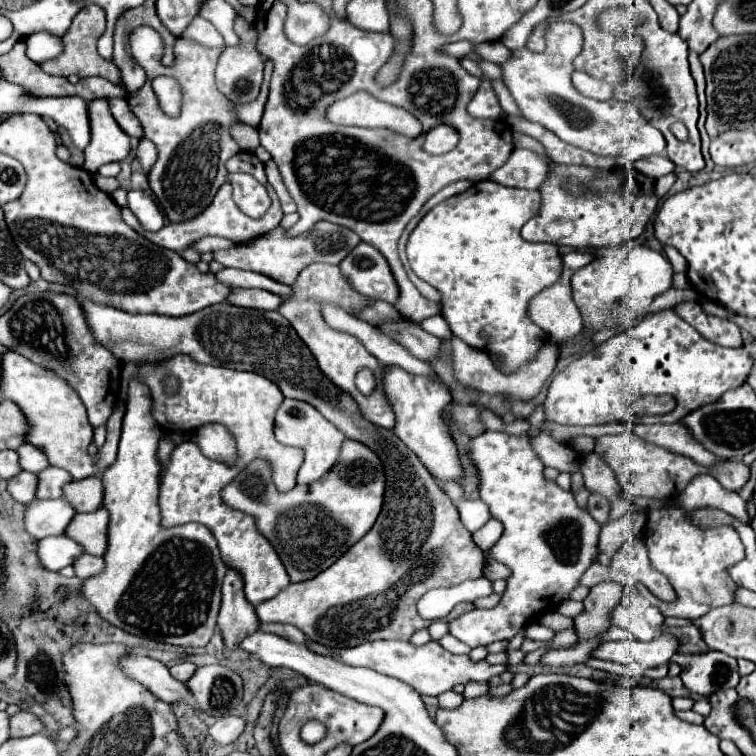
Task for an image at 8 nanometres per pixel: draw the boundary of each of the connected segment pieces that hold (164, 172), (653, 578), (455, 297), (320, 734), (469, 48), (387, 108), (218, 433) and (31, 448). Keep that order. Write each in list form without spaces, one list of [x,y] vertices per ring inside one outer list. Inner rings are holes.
[[[141,25],[129,35],[129,47],[137,65],[141,65],[147,73],[145,85],[137,91],[135,97],[129,99],[133,113],[139,117],[145,137],[151,139],[157,147],[157,161],[149,171],[149,187],[159,199],[167,219],[175,221],[189,221],[197,217],[215,197],[219,187],[227,181],[225,161],[239,151],[239,145],[231,137],[231,125],[239,123],[233,103],[223,97],[223,93],[215,87],[215,65],[223,49],[207,49],[195,41],[181,39],[175,41],[173,53],[175,63],[171,67],[163,67],[159,63],[163,53],[161,37],[155,29]],[[157,75],[171,75],[179,79],[183,87],[183,105],[179,117],[169,117],[159,109],[157,95],[151,89],[151,81]]]
[[[627,541],[615,555],[609,567],[593,563],[580,579],[580,585],[591,587],[605,579],[617,581],[621,585],[643,583],[657,599],[675,601],[675,591],[667,577],[657,569],[651,569],[647,547],[641,541]]]
[[[489,179],[479,181],[467,191],[435,205],[419,221],[407,241],[411,269],[417,277],[441,291],[443,317],[451,331],[469,347],[495,357],[493,361],[505,375],[511,375],[533,361],[543,349],[543,341],[555,343],[559,351],[563,351],[567,345],[577,345],[589,333],[607,327],[607,321],[611,321],[611,317],[595,305],[591,287],[593,269],[601,269],[605,257],[591,261],[572,277],[573,299],[583,317],[583,331],[575,335],[575,339],[559,343],[529,319],[529,301],[551,287],[563,271],[563,259],[557,245],[529,243],[519,233],[521,225],[539,211],[539,205],[539,191],[505,187]]]
[[[307,721],[305,725],[303,725],[303,729],[301,729],[301,737],[303,737],[303,741],[305,743],[317,743],[319,739],[323,739],[327,735],[327,727],[323,725],[323,723],[319,723],[319,721]]]
[[[457,41],[457,43],[449,43],[449,45],[443,45],[443,53],[449,53],[453,57],[465,57],[469,53],[475,51],[475,45],[469,43],[469,41]]]
[[[361,91],[329,105],[325,111],[325,119],[337,125],[387,127],[407,137],[417,137],[421,133],[421,125],[415,117],[411,119],[411,113],[399,113],[395,105],[383,103]]]
[[[209,423],[195,431],[195,443],[199,443],[203,455],[215,459],[219,463],[235,465],[237,461],[237,447],[233,435],[227,431],[225,425]]]
[[[27,443],[27,445],[21,445],[17,449],[19,453],[19,461],[21,461],[21,467],[27,469],[27,471],[33,471],[33,473],[39,473],[39,469],[47,467],[49,461],[47,461],[47,455],[41,451],[41,449],[35,449],[35,445]]]

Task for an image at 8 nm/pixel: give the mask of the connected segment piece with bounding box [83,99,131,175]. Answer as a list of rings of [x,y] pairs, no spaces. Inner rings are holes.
[[[107,99],[89,101],[89,117],[91,117],[91,143],[85,149],[83,167],[91,175],[95,175],[101,165],[123,161],[131,151],[131,141],[111,117]]]

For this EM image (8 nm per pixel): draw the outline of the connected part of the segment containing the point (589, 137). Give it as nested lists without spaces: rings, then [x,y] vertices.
[[[553,23],[547,29],[547,51],[513,51],[511,61],[501,65],[505,85],[515,97],[525,119],[543,125],[553,131],[561,141],[575,147],[583,147],[595,155],[621,155],[627,161],[635,163],[649,155],[659,155],[665,149],[665,137],[655,129],[633,103],[623,103],[617,99],[595,101],[581,97],[581,93],[571,83],[573,59],[581,53],[583,35],[581,29],[573,23]]]

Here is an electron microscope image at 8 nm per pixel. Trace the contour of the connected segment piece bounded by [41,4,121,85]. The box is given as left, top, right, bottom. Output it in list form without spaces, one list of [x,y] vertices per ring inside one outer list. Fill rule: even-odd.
[[[85,5],[85,7],[75,15],[69,31],[63,35],[63,45],[65,45],[63,53],[61,53],[59,57],[55,57],[55,59],[49,59],[49,61],[41,63],[41,67],[43,67],[47,73],[51,73],[51,75],[63,75],[63,77],[69,77],[69,75],[95,77],[95,75],[97,75],[97,77],[103,77],[103,79],[115,83],[115,85],[121,83],[119,69],[117,69],[111,61],[99,57],[97,47],[95,47],[95,43],[97,43],[99,37],[104,33],[105,28],[106,20],[104,10],[101,9],[101,7],[97,7],[97,5]]]

